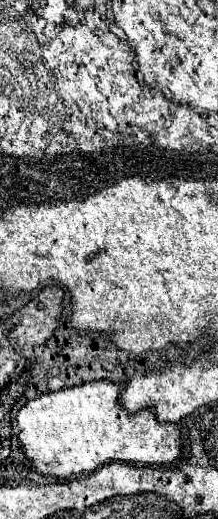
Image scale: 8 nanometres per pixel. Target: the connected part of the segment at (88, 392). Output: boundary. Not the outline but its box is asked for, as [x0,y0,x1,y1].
[16,380,182,476]

